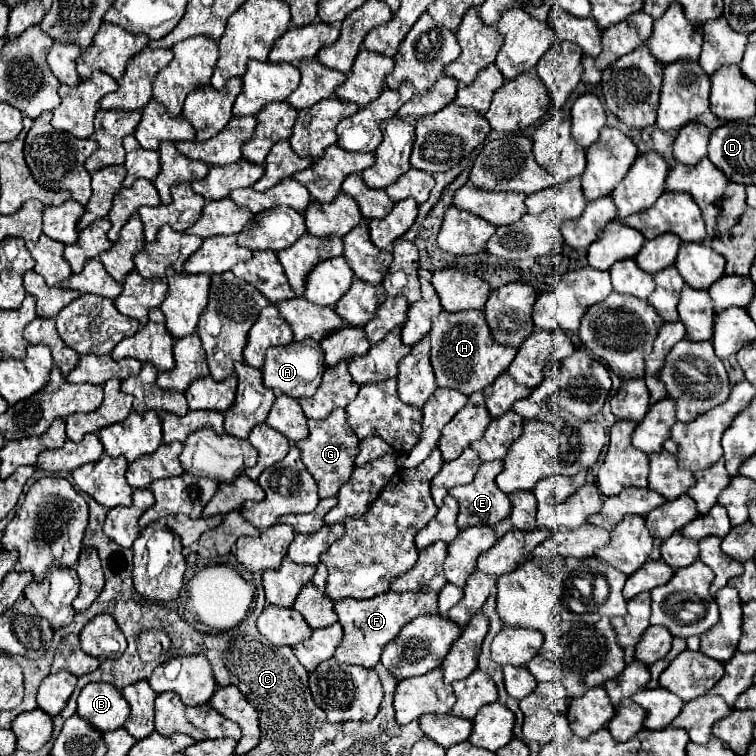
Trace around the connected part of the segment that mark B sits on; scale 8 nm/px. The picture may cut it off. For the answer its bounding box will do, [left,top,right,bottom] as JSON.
[78,683,130,733]

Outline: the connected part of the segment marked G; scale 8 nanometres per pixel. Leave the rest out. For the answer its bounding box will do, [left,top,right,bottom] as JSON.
[296,409,358,499]

